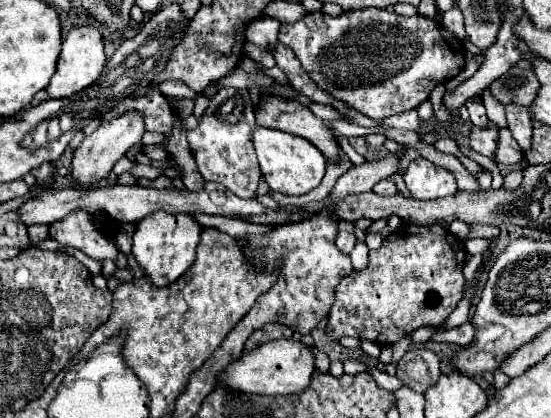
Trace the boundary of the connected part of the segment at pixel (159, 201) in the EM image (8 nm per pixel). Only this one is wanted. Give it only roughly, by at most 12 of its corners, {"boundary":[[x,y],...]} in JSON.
{"boundary":[[220,183],[200,191],[140,185],[60,187],[20,207],[26,225],[72,211],[134,223],[154,211],[284,225],[326,207],[268,209]]}

